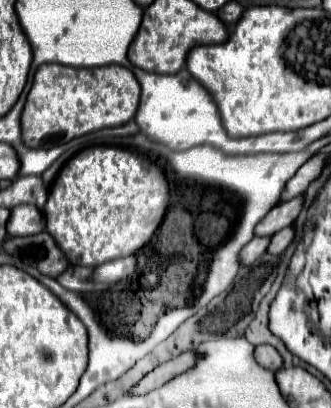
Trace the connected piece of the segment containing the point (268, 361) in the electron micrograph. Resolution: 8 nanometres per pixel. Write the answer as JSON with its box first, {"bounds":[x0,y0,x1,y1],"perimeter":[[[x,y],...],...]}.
{"bounds":[255,345,283,371],"perimeter":[[[259,345],[259,347],[255,347],[255,361],[259,365],[263,365],[265,369],[271,369],[271,371],[277,371],[281,367],[281,363],[283,363],[281,355],[271,345]]]}

